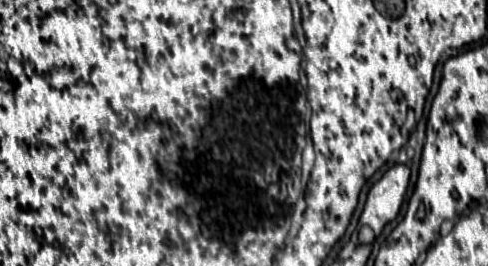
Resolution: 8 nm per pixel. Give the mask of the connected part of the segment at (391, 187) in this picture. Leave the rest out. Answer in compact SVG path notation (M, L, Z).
M394 165L388 169L382 179L368 191L368 199L360 215L360 225L370 225L378 235L388 221L396 219L408 189L408 181L410 169L406 165Z

